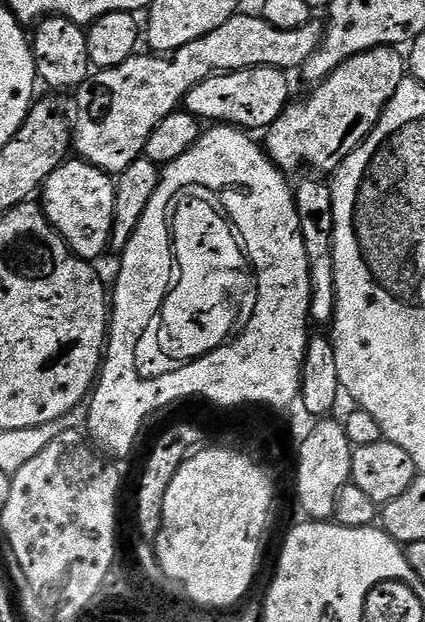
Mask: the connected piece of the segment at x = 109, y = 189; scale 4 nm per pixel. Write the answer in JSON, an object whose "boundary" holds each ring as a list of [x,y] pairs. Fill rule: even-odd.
{"boundary":[[[82,160],[64,162],[43,183],[43,212],[54,230],[71,245],[72,252],[79,258],[96,260],[103,253],[108,253],[115,219],[115,187],[112,175],[106,170],[98,170]]]}

